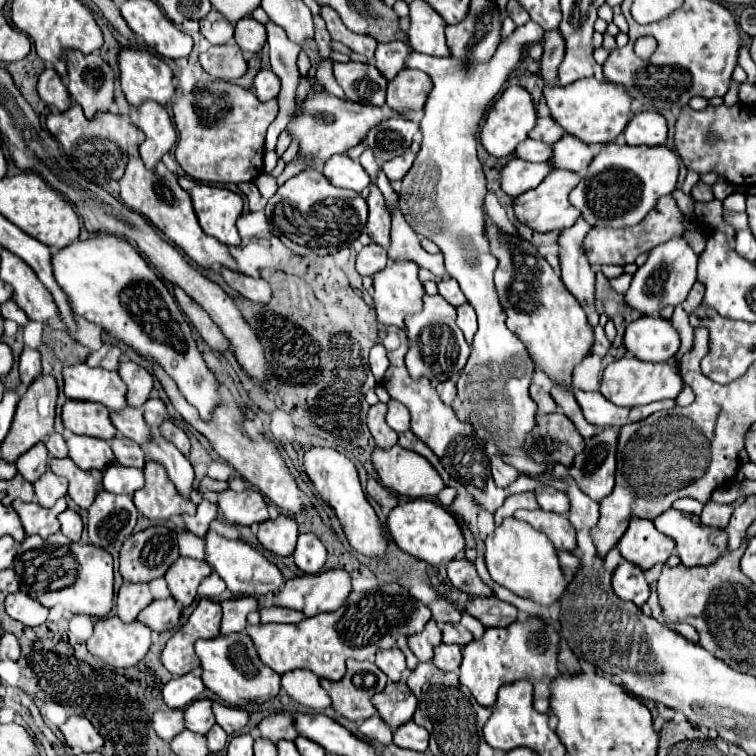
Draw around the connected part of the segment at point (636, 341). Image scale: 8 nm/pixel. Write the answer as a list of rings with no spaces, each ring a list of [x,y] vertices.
[[[659,314],[641,316],[625,330],[625,348],[647,362],[667,362],[681,348],[681,338],[671,320]]]

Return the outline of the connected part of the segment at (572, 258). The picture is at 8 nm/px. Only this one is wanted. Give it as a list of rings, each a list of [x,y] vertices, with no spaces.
[[[579,218],[575,226],[561,232],[561,280],[565,288],[581,302],[595,302],[595,272],[583,256],[581,242],[591,226]]]

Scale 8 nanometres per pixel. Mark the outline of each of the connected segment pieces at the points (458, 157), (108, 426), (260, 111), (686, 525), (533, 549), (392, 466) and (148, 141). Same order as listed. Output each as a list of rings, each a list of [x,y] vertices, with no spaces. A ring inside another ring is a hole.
[[[529,20],[499,44],[489,62],[477,66],[475,70],[463,70],[453,58],[431,58],[415,52],[411,52],[407,58],[409,68],[423,70],[427,76],[431,76],[433,90],[425,102],[425,116],[419,124],[423,134],[421,150],[411,170],[403,178],[399,206],[405,220],[417,234],[427,236],[441,248],[449,276],[459,282],[465,298],[477,312],[479,330],[475,334],[467,366],[457,382],[457,396],[467,402],[467,422],[485,442],[493,442],[497,454],[501,456],[523,452],[529,432],[537,426],[537,406],[529,396],[535,362],[527,354],[523,342],[505,326],[507,316],[499,306],[493,286],[497,260],[489,252],[489,242],[485,238],[483,198],[487,190],[485,180],[479,174],[481,162],[477,160],[475,152],[475,134],[487,106],[519,62],[525,46],[531,42],[541,42],[543,34],[545,30]]]
[[[67,400],[61,412],[63,426],[73,434],[99,436],[101,440],[111,440],[117,430],[109,420],[109,410],[95,402],[75,402]]]
[[[225,80],[199,82],[193,92],[173,98],[173,120],[179,130],[175,158],[191,178],[213,184],[251,182],[263,172],[265,132],[277,116],[277,100],[261,102],[253,90]]]
[[[671,508],[655,518],[653,524],[661,534],[675,540],[675,550],[683,566],[707,566],[727,550],[727,534],[703,526],[699,516]]]
[[[505,518],[503,524],[485,538],[485,562],[491,578],[497,584],[543,606],[549,606],[553,600],[557,600],[567,586],[563,572],[559,570],[557,550],[551,546],[551,540],[527,526],[527,522],[515,518]]]
[[[393,446],[391,450],[375,448],[373,466],[383,486],[401,496],[431,498],[445,488],[443,478],[427,458],[401,446]]]
[[[151,100],[133,106],[129,116],[131,122],[145,132],[145,142],[139,146],[141,160],[145,162],[147,168],[155,168],[155,164],[161,160],[165,152],[171,150],[177,138],[171,118],[159,102],[151,102]]]

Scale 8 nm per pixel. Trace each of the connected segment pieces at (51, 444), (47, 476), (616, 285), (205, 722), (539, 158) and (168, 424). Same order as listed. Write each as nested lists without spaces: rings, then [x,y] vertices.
[[[53,432],[53,434],[45,440],[45,446],[47,446],[49,454],[55,456],[55,458],[65,458],[65,456],[67,456],[67,444],[65,444],[63,436],[57,434],[57,432]]]
[[[47,470],[39,480],[33,482],[33,488],[39,498],[39,504],[45,508],[51,508],[61,496],[67,494],[67,480],[59,478],[51,470]]]
[[[621,274],[619,278],[611,278],[609,282],[611,282],[611,286],[613,286],[613,290],[615,290],[615,292],[625,294],[625,292],[629,290],[631,280],[633,280],[633,274]]]
[[[195,700],[185,708],[185,728],[197,734],[207,734],[207,730],[215,724],[215,716],[211,714],[211,700]]]
[[[527,138],[527,142],[521,142],[519,150],[515,150],[515,156],[529,160],[529,162],[547,162],[551,154],[553,154],[553,148],[549,144],[531,140],[531,138]]]
[[[169,418],[161,424],[161,434],[163,434],[169,442],[173,442],[185,456],[189,454],[189,438],[187,438],[187,434],[185,434],[181,428],[177,428]]]

